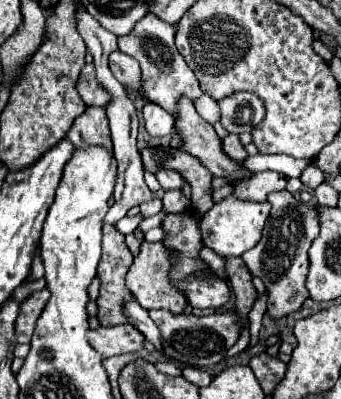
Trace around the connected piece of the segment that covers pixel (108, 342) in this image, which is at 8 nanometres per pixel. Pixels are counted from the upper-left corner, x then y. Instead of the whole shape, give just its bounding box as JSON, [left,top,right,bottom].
[88,323,144,357]

